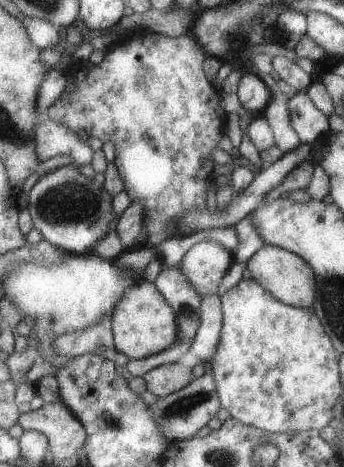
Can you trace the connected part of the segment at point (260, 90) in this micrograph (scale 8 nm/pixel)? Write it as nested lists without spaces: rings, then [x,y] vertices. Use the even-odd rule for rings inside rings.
[[[253,72],[243,74],[236,93],[242,106],[254,114],[262,114],[271,98],[266,82]]]

